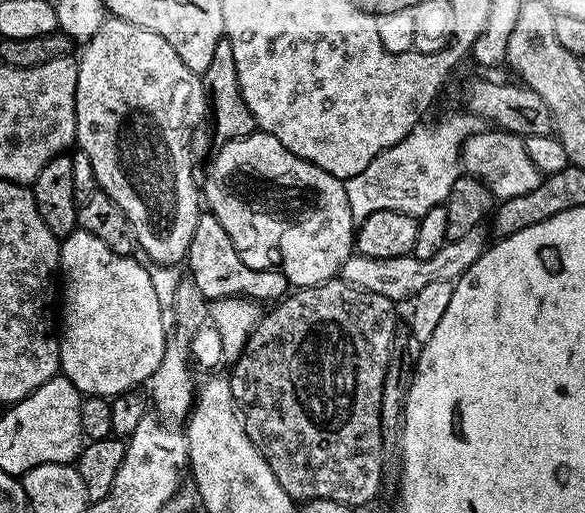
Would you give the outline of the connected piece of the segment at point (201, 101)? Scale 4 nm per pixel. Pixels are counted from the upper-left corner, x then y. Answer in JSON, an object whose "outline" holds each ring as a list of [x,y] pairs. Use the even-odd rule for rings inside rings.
{"outline":[[[107,17],[104,25],[81,48],[82,56],[77,56],[78,76],[76,77],[76,147],[77,150],[88,153],[88,161],[92,161],[92,173],[96,177],[98,186],[120,209],[124,209],[124,217],[132,221],[132,229],[136,229],[136,237],[141,254],[147,260],[156,263],[181,264],[188,253],[188,245],[192,245],[192,233],[196,229],[196,221],[200,214],[200,183],[194,180],[194,155],[190,152],[190,142],[194,139],[194,130],[205,120],[208,115],[208,100],[206,91],[202,88],[199,75],[192,73],[184,61],[164,37],[156,33],[148,33],[148,29],[140,29],[140,25],[132,25],[132,21]]]}

